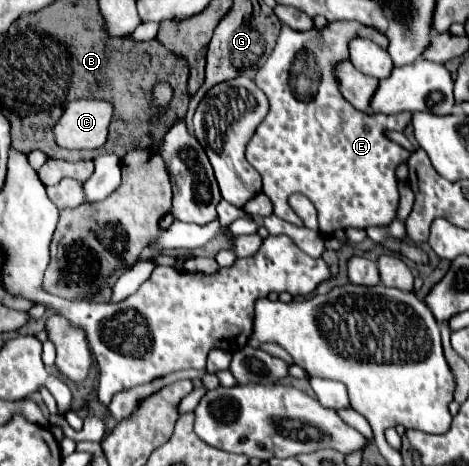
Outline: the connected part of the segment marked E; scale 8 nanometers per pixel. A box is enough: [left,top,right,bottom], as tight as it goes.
[245,21,411,237]

